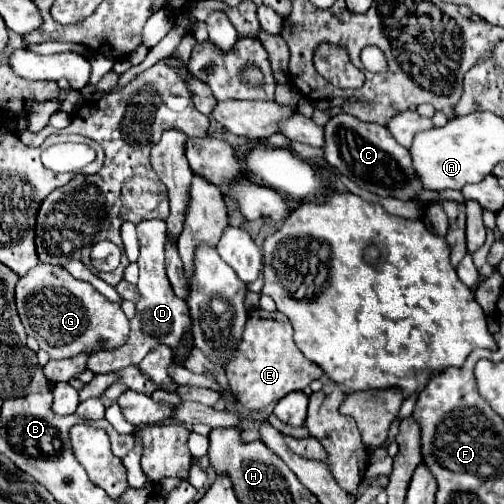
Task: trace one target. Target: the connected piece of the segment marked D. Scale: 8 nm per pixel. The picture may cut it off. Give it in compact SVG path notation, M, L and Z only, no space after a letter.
M145 220L137 224L137 236L141 244L141 254L139 254L139 282L137 282L137 314L131 320L131 336L121 350L107 350L107 352L97 352L89 356L85 368L91 370L93 374L109 374L109 372L119 372L119 368L127 366L137 366L155 346L165 344L171 348L173 358L177 360L187 360L191 356L191 346L185 342L185 334L191 334L191 316L187 302L177 298L173 294L173 288L167 280L165 274L165 242L167 242L167 232L165 232L165 220Z

